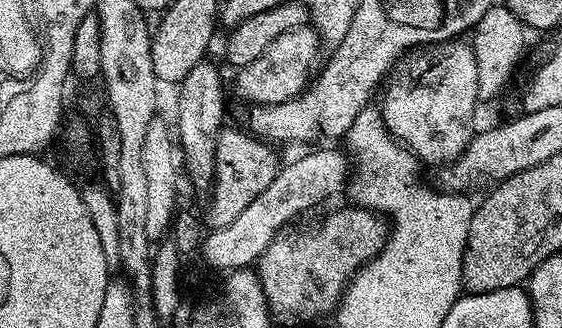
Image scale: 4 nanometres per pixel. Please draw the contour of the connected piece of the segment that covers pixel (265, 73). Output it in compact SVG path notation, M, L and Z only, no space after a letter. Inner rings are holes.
M298 26L295 30L281 32L253 64L238 67L235 78L235 94L243 102L252 102L255 106L270 108L279 106L283 102L290 102L291 99L300 97L308 83L307 72L311 57L315 54L315 41L317 36L308 26Z

